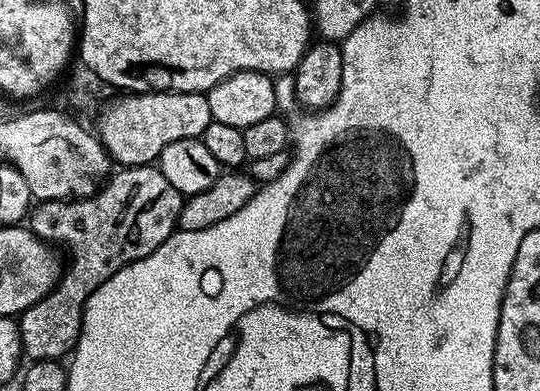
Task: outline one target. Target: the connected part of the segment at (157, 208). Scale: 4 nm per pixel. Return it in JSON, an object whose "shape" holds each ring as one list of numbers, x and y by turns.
{"shape":[[157,165,114,170,105,180,105,186,89,199,42,199,34,202,27,216,29,230,50,245,69,247,73,256,67,259,67,266,53,291,35,301,35,305,19,316,24,358,29,361,64,360,76,348,77,338,81,335,81,319,85,316,91,293,95,293,107,277,119,273,119,269,159,249,159,245,178,230,177,218,182,202,179,189,163,177]]}

